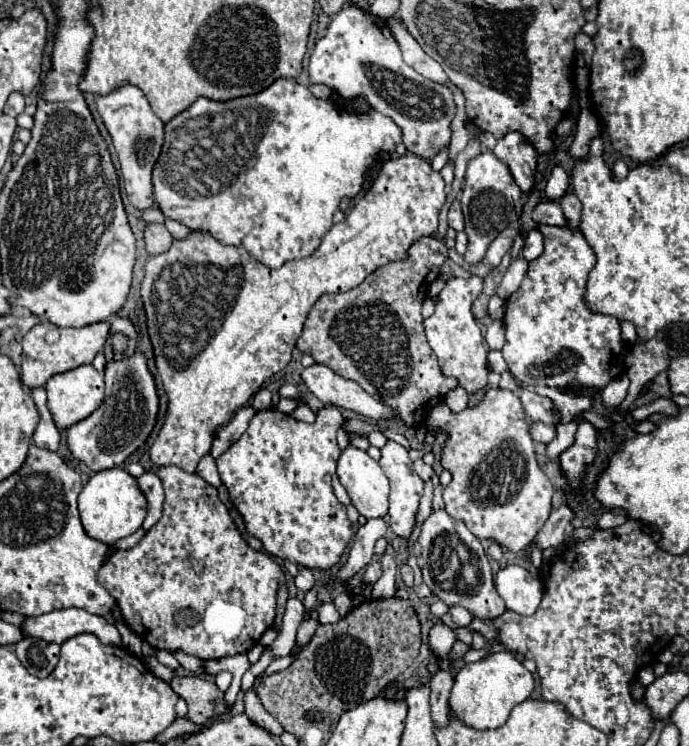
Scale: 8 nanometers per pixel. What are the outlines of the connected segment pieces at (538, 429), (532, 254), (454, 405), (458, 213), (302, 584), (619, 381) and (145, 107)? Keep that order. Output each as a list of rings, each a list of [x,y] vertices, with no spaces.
[[[536,422],[536,424],[532,424],[532,428],[530,428],[530,434],[532,434],[532,438],[538,442],[538,440],[544,440],[546,444],[556,436],[556,432],[554,432],[554,428],[546,428],[544,424],[540,424],[540,422]]]
[[[536,228],[530,230],[528,236],[526,236],[526,240],[524,240],[524,248],[522,248],[520,256],[522,256],[524,260],[534,260],[534,258],[538,258],[538,256],[542,254],[542,240],[544,240],[542,232],[538,232]]]
[[[456,386],[454,390],[448,392],[448,396],[444,398],[444,402],[454,410],[454,412],[460,412],[468,406],[468,402],[464,402],[464,388],[462,386]]]
[[[454,200],[450,210],[448,210],[448,224],[454,230],[464,230],[464,218],[462,218],[462,210],[460,210],[460,202]]]
[[[300,568],[300,572],[298,572],[298,576],[294,578],[294,582],[296,582],[296,586],[298,586],[300,590],[308,592],[308,590],[314,586],[314,576],[312,576],[312,570],[308,570],[308,568]]]
[[[626,374],[614,378],[614,380],[602,390],[602,404],[604,404],[604,408],[616,408],[616,406],[626,398],[628,386],[630,386],[630,380],[628,380]]]
[[[124,84],[106,96],[98,96],[96,110],[100,112],[108,132],[112,136],[114,148],[118,152],[118,160],[120,160],[122,176],[124,176],[124,188],[128,192],[130,204],[140,208],[140,210],[150,208],[152,198],[154,198],[154,194],[152,194],[152,168],[160,156],[162,142],[164,142],[162,120],[152,112],[144,92],[132,84]]]

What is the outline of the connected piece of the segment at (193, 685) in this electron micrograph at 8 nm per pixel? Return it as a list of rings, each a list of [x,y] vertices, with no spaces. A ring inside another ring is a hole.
[[[174,676],[170,686],[180,698],[188,702],[188,718],[196,724],[212,722],[214,706],[216,716],[230,712],[230,706],[224,700],[224,692],[218,690],[218,686],[206,676]]]

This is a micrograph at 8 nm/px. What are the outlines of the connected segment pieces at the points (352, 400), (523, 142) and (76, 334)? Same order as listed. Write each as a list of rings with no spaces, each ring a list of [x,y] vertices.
[[[312,364],[310,368],[304,368],[302,380],[308,386],[308,390],[324,404],[334,404],[346,410],[354,410],[356,414],[368,416],[372,420],[382,420],[382,418],[396,420],[396,412],[392,408],[368,396],[358,382],[338,376],[324,364]]]
[[[510,132],[498,140],[496,148],[492,150],[494,156],[508,166],[516,184],[524,194],[528,194],[534,186],[534,172],[536,172],[536,150],[534,146],[520,134]]]
[[[50,322],[36,324],[22,340],[22,384],[26,388],[36,388],[44,386],[50,376],[58,372],[66,372],[72,368],[78,368],[82,364],[90,364],[98,350],[104,346],[106,336],[108,336],[110,324],[108,322],[98,322],[98,324],[88,324],[84,328],[60,328]]]

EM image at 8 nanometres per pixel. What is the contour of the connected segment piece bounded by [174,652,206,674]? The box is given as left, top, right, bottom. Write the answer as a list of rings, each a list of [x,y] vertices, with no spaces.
[[[174,652],[176,660],[180,662],[180,666],[184,666],[186,670],[194,672],[194,674],[206,674],[204,668],[202,668],[202,660],[200,658],[194,658],[194,656],[188,656],[184,652]]]

